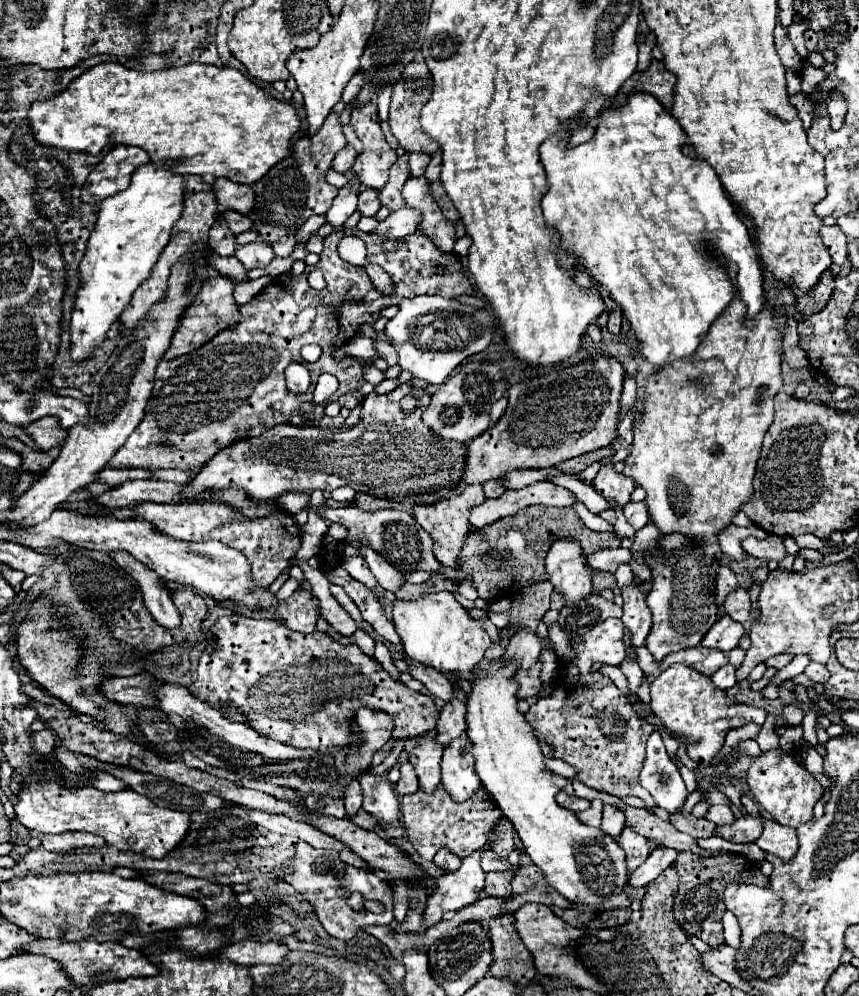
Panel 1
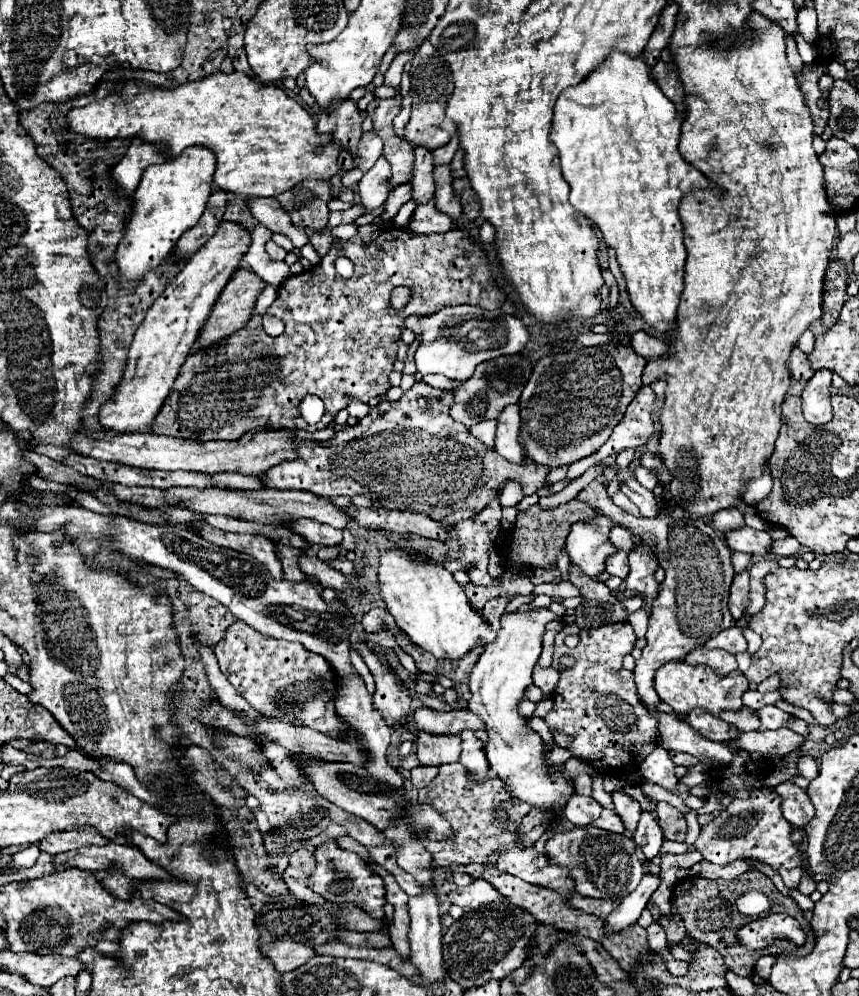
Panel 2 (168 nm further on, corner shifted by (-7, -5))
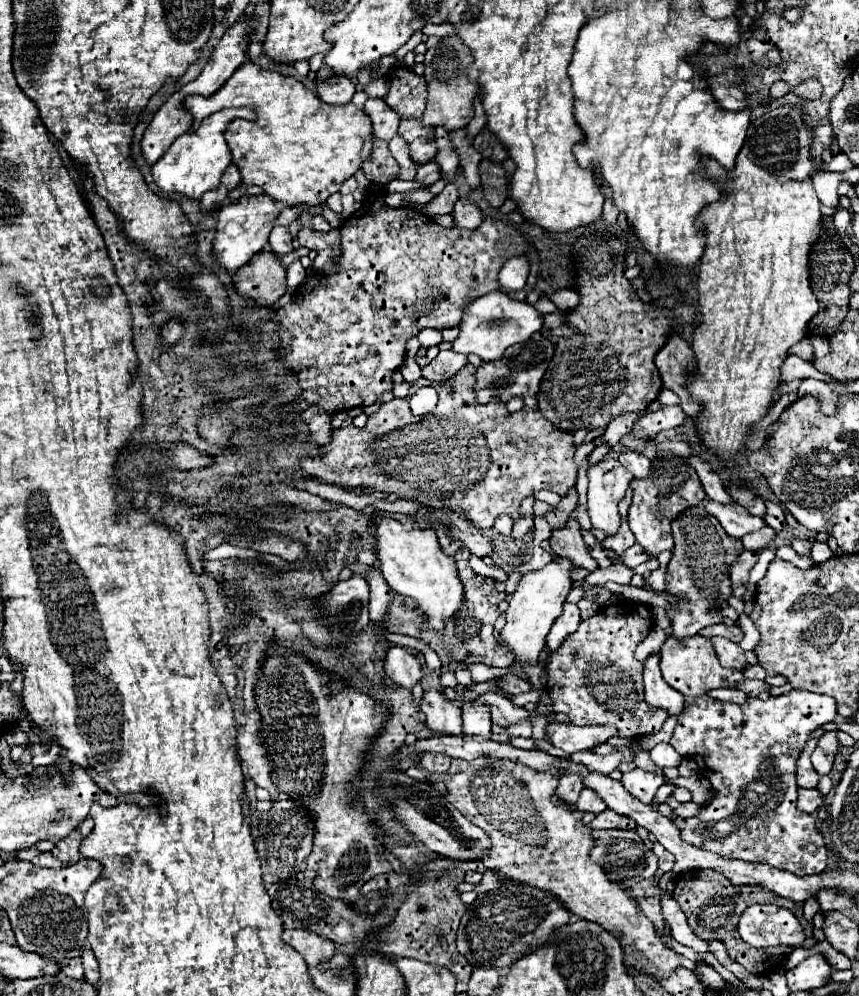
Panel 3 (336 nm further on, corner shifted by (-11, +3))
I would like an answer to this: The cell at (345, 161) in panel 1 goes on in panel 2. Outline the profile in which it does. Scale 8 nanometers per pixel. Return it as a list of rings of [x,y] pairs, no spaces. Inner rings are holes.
[[[374,131],[364,133],[358,143],[358,151],[354,155],[354,161],[358,163],[358,167],[362,171],[368,171],[378,161],[380,155],[382,155],[382,139],[374,135]]]

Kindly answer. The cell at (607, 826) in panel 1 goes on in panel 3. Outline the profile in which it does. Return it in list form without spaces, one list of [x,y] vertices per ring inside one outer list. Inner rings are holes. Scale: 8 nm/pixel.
[[[638,767],[622,775],[624,789],[642,803],[652,803],[658,787],[662,783],[664,783],[662,775],[650,773],[650,771],[644,771],[644,769],[638,769]]]

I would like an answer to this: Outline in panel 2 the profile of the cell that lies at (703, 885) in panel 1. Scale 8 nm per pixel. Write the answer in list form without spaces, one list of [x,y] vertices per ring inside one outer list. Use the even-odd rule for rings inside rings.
[[[748,869],[746,873],[742,873],[740,877],[732,879],[732,881],[724,881],[724,879],[706,879],[702,875],[694,875],[694,877],[686,877],[682,881],[676,883],[674,887],[674,893],[672,893],[672,913],[678,913],[682,919],[684,919],[684,925],[686,925],[686,931],[692,939],[700,941],[700,943],[706,943],[706,945],[712,945],[722,957],[724,957],[724,963],[728,969],[732,969],[734,973],[738,975],[750,975],[754,971],[754,965],[756,965],[756,959],[764,955],[764,951],[750,951],[750,949],[744,949],[742,943],[738,943],[736,939],[736,933],[742,925],[746,925],[750,921],[750,917],[744,917],[738,913],[736,909],[736,897],[740,893],[746,893],[746,891],[754,891],[754,889],[760,889],[762,893],[766,893],[770,897],[770,901],[792,901],[792,917],[800,923],[802,931],[806,933],[806,947],[802,949],[796,949],[794,955],[806,955],[808,951],[812,951],[812,945],[814,945],[814,933],[810,929],[810,923],[808,919],[804,917],[804,913],[800,911],[800,907],[796,905],[794,899],[790,897],[784,897],[776,885],[772,883],[770,877],[762,875],[760,871],[756,869]]]

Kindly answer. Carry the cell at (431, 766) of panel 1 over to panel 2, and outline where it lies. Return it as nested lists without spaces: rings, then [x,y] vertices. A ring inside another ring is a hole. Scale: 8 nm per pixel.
[[[418,733],[418,761],[430,767],[442,767],[446,763],[456,763],[460,755],[460,737],[458,735],[426,735]]]

